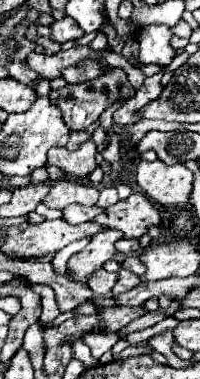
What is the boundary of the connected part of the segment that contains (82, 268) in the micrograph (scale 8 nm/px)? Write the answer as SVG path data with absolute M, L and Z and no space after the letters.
M111 229L93 235L89 245L67 261L67 273L71 275L71 279L81 285L87 285L87 279L93 277L95 271L101 269L105 261L113 259L115 241L121 237L123 237L121 231L111 231Z

